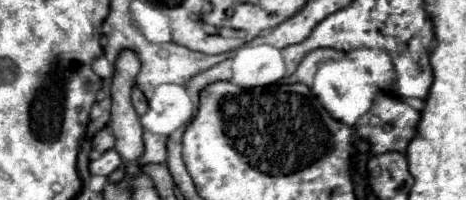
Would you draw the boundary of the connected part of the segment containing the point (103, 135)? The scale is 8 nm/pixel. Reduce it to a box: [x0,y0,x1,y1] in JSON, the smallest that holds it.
[93,127,115,151]

